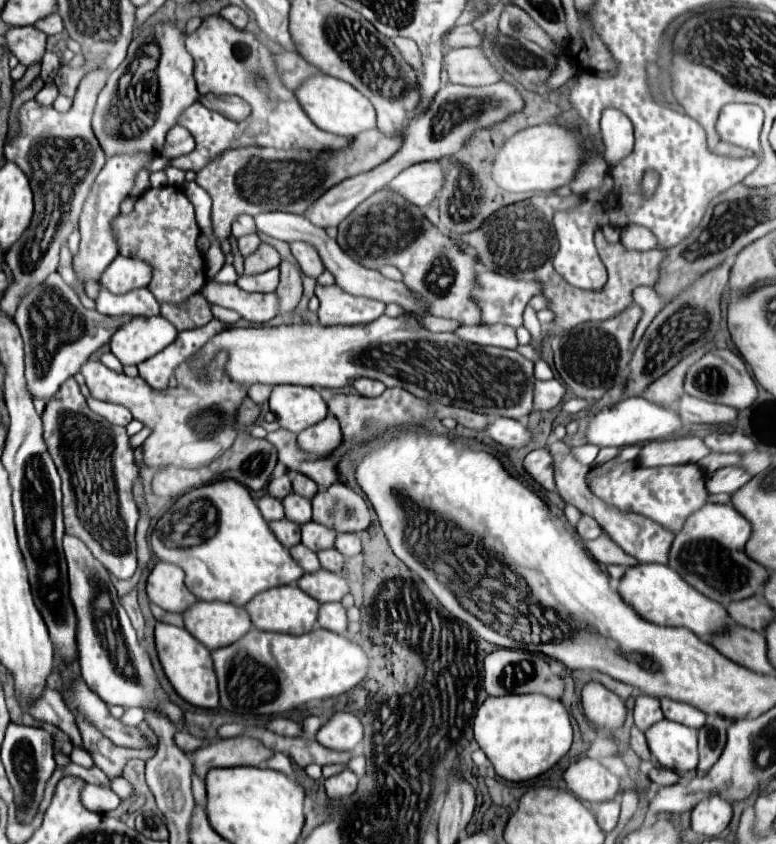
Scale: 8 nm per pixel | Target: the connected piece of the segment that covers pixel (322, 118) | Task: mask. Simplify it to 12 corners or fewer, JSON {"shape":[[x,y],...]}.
{"shape":[[313,74],[295,90],[311,122],[353,138],[375,128],[351,84]]}

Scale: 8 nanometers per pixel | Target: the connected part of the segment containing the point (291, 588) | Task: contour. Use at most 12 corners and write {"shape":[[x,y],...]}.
{"shape":[[297,584],[269,588],[245,608],[255,628],[305,634],[319,602]]}

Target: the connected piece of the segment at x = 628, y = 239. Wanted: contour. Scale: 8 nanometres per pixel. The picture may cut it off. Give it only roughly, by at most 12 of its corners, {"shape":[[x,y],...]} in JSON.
{"shape":[[641,226],[621,230],[621,244],[645,252],[657,248],[655,236]]}

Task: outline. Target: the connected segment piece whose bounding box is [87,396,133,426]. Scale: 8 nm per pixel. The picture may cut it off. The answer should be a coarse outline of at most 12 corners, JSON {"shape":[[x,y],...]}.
{"shape":[[93,396],[87,404],[111,424],[127,426],[133,416],[123,404]]}

